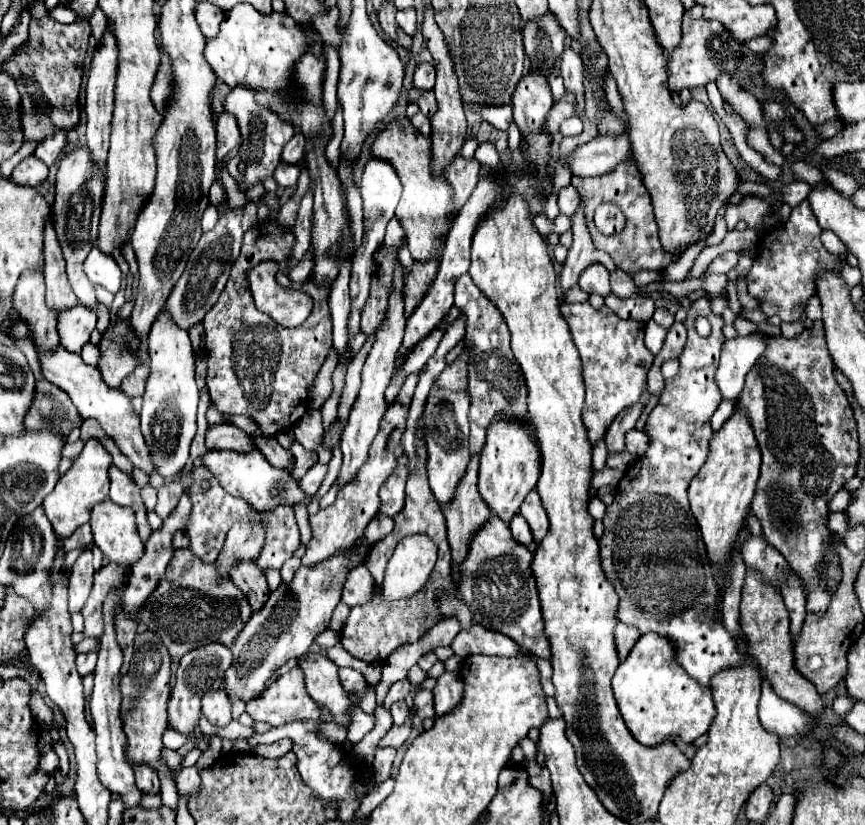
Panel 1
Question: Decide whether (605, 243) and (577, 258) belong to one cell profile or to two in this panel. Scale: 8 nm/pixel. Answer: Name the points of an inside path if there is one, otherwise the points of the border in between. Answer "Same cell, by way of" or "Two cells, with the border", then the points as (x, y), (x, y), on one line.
Two cells, with the border (582, 199), (585, 200), (586, 221), (594, 243), (614, 260), (617, 268)

